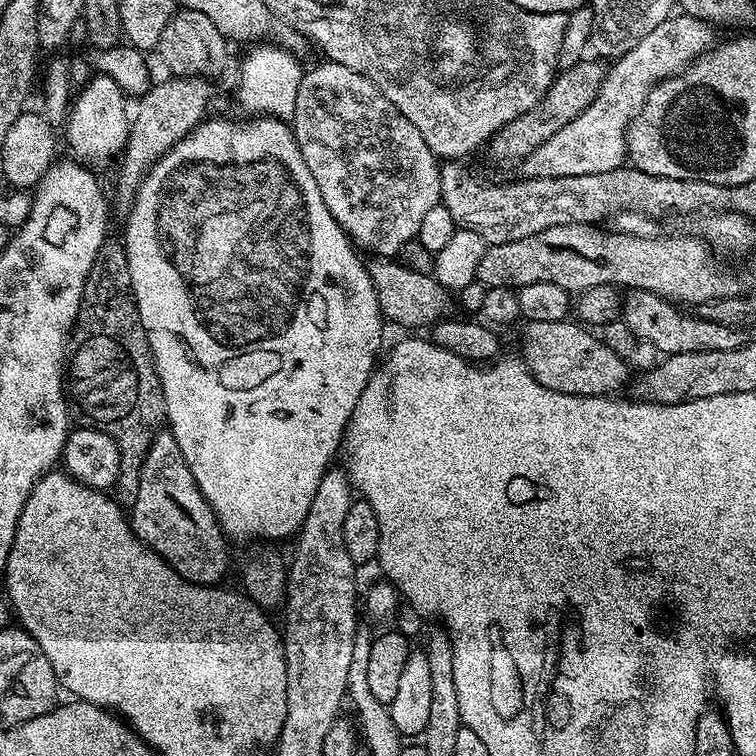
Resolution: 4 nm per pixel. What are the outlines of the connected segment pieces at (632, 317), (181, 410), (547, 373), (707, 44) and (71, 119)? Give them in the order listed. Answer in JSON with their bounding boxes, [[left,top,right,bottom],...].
[[622,291,746,354],[122,116,386,542],[519,318,629,397],[519,13,715,179],[64,74,130,168]]

